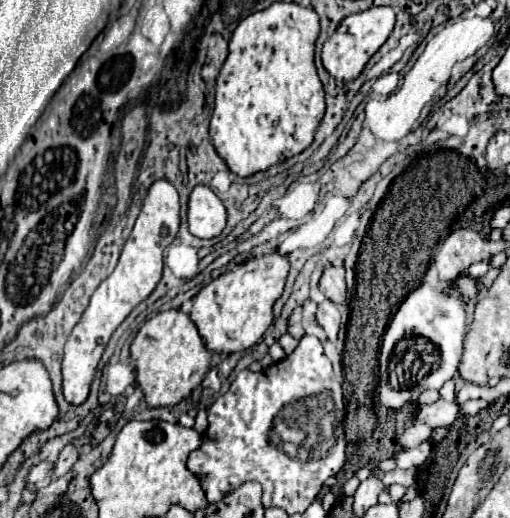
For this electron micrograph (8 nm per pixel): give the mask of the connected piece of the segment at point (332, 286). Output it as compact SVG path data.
M328 264L324 268L324 274L320 278L320 292L336 302L342 304L346 300L346 282L344 282L344 266L332 266Z

